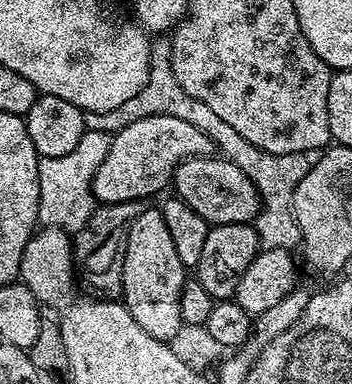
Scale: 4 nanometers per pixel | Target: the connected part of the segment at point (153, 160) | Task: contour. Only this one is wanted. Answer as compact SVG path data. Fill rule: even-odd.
M162 114L161 116L145 116L141 120L133 120L133 124L125 124L125 128L114 131L110 139L108 154L101 161L100 167L93 176L92 196L96 203L108 206L109 204L121 204L125 200L151 200L158 190L168 189L172 181L175 169L185 160L190 158L206 158L216 153L214 142L205 136L199 128L193 128L193 124L186 120L177 120L177 116Z

